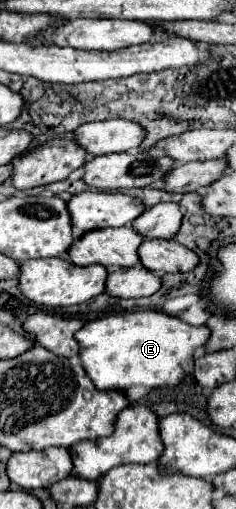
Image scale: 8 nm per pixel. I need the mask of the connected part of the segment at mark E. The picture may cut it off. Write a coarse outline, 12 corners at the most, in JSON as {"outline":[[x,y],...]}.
{"outline":[[157,311],[75,335],[97,389],[173,387],[209,339]]}

